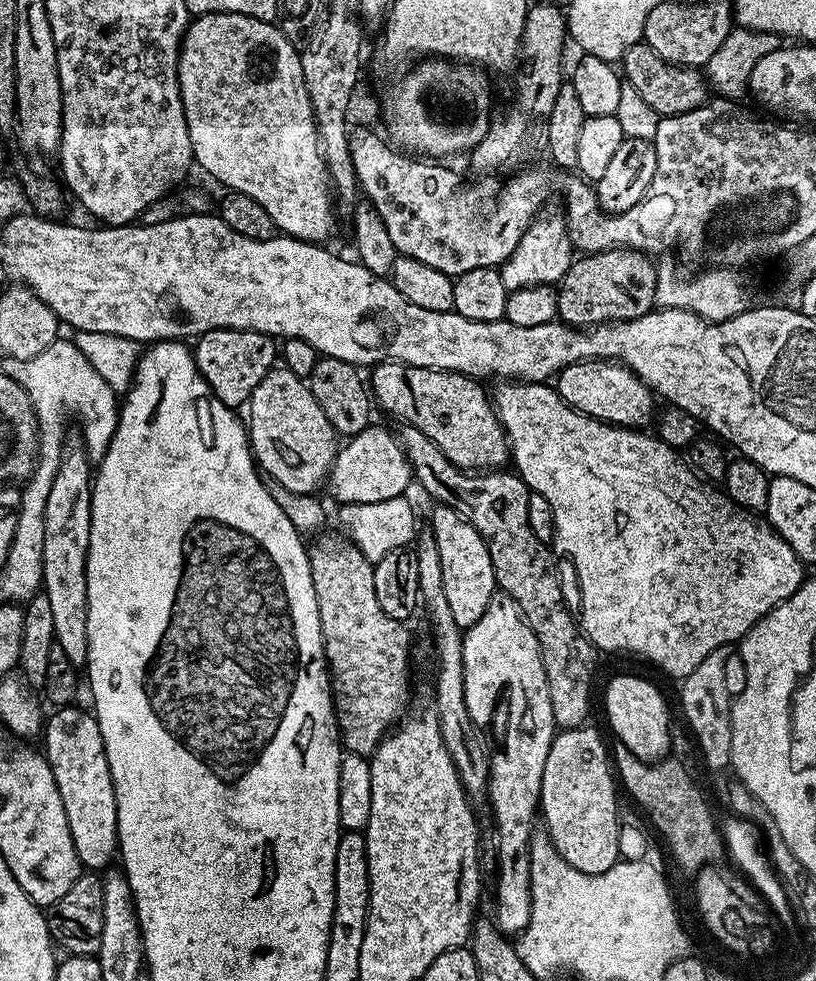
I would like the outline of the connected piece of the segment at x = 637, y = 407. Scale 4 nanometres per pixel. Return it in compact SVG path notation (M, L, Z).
M583 360L574 362L570 366L562 369L554 380L556 393L565 400L565 402L575 410L586 414L595 420L601 420L607 424L619 424L621 428L638 428L643 429L648 423L653 423L654 413L657 411L657 397L651 388L644 384L632 371L614 360Z

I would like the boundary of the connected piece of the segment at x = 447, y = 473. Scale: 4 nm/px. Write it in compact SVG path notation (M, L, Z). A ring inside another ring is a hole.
M405 423L403 427L399 429L398 439L412 464L415 483L420 483L433 496L436 504L453 508L482 534L496 571L497 589L510 594L510 598L518 602L530 630L534 630L557 725L561 729L581 727L592 708L592 675L596 672L598 649L582 634L577 617L573 613L571 616L564 605L564 588L552 561L553 549L538 542L534 530L530 530L528 485L512 470L488 470L477 474L454 466L454 462L450 462L450 458L446 458L446 454L442 454L442 450L438 450L438 446L422 434L422 430L410 423Z

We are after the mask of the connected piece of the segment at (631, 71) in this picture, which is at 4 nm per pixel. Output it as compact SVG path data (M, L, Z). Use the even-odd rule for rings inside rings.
M643 42L626 50L622 59L622 76L627 87L633 88L638 98L642 98L642 102L646 102L646 106L650 106L657 117L686 114L701 108L710 96L710 84L699 67L666 62Z

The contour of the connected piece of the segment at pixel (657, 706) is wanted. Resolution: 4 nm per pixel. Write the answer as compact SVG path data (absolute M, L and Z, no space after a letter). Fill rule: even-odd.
M640 676L614 677L604 688L604 712L608 715L613 737L624 743L638 759L653 762L669 755L672 742L668 704L650 681Z

